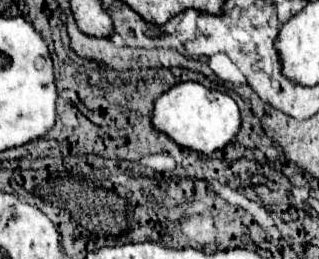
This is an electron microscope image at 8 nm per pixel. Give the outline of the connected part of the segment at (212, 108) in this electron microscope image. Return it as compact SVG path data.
M180 82L156 98L152 110L152 126L184 148L212 154L234 140L240 128L240 110L236 102L224 92L204 88L198 82Z

